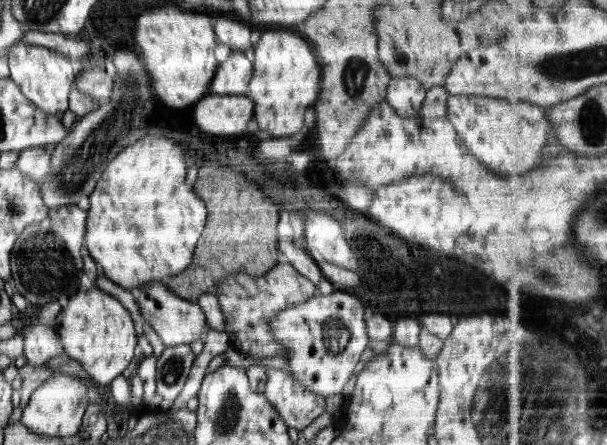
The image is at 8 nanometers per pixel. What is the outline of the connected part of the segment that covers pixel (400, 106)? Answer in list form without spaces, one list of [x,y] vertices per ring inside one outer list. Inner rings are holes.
[[[392,77],[386,92],[386,101],[401,118],[415,118],[420,116],[426,92],[416,78]]]

